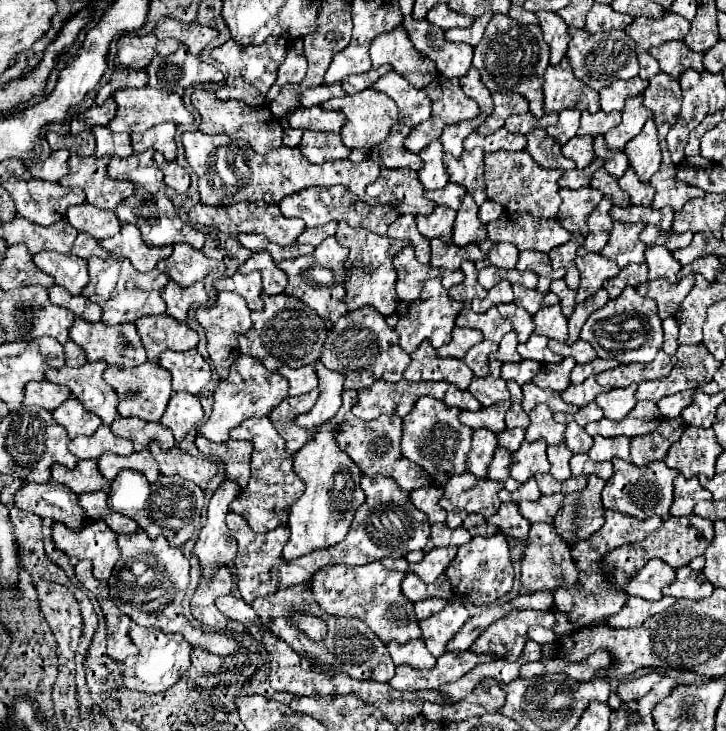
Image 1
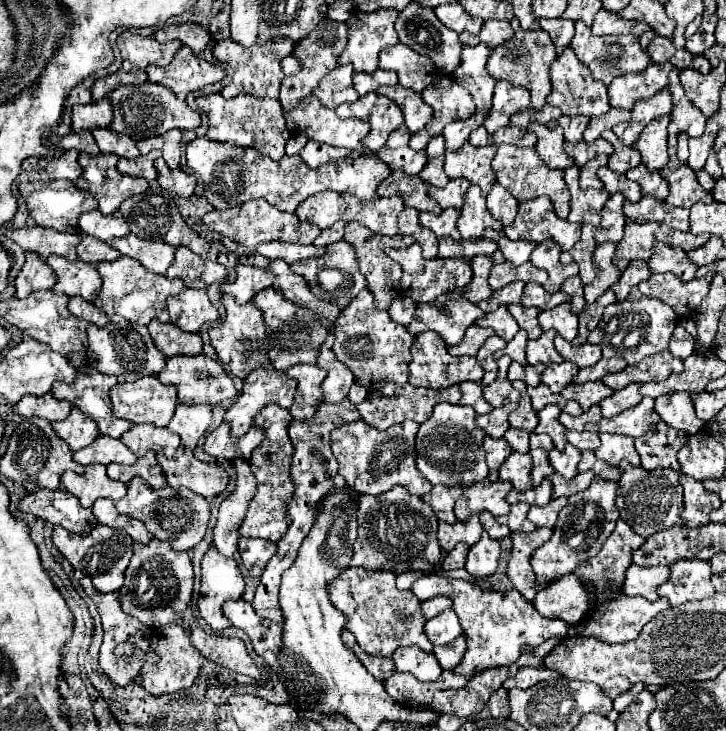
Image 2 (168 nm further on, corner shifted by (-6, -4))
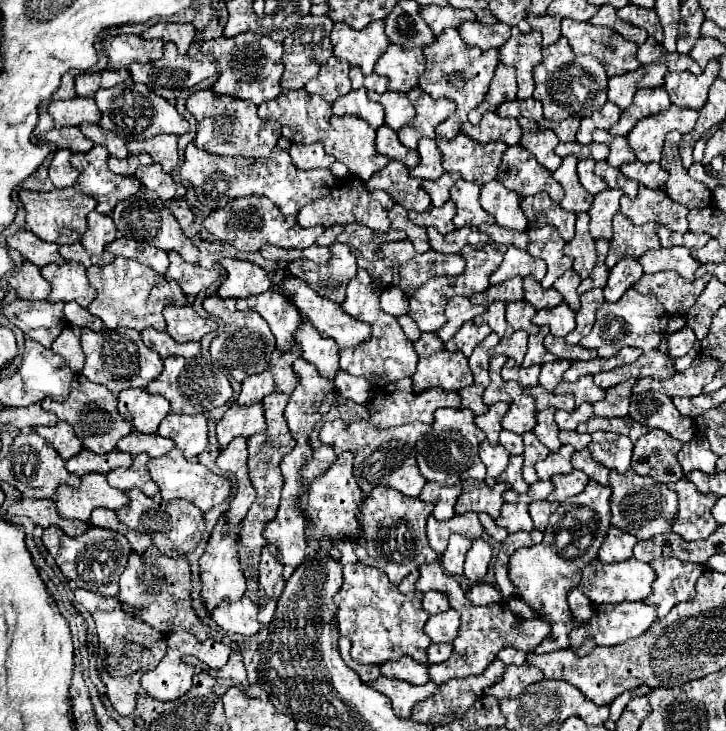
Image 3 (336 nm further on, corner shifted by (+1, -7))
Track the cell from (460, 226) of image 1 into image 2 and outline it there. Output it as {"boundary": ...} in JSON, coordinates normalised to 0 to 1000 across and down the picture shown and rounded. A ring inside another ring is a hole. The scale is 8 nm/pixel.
{"boundary":[[[646,253],[640,269],[638,269],[638,283],[635,283],[635,294],[629,300],[629,311],[638,327],[652,327],[652,324],[663,324],[665,316],[671,311],[690,316],[690,302],[679,300],[676,291],[671,289],[668,280],[668,267],[663,264],[663,259],[657,253]]]}

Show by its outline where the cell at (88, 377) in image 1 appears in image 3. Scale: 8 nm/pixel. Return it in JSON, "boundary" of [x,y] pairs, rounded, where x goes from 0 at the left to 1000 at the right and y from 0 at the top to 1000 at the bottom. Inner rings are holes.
{"boundary":[[[113,512],[102,514],[96,542],[91,547],[80,550],[80,547],[63,544],[55,553],[61,561],[74,564],[83,575],[91,575],[105,588],[105,594],[113,599],[116,613],[127,616],[132,621],[143,621],[143,618],[157,616],[163,602],[168,602],[171,596],[176,596],[182,591],[182,583],[163,569],[160,539],[154,539],[146,528],[135,528],[124,520],[118,520],[118,514],[113,514]]]}

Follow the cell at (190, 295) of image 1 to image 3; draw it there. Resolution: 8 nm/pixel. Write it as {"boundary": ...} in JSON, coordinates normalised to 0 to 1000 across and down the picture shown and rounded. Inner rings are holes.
{"boundary":[[[264,416],[256,419],[229,419],[226,421],[229,435],[229,454],[242,468],[259,468],[259,465],[275,465],[287,454],[295,454],[300,443],[295,438],[278,435]]]}

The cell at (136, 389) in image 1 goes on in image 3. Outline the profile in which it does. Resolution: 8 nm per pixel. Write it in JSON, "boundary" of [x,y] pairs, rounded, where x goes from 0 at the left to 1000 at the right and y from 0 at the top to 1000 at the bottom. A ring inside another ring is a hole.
{"boundary":[[[174,531],[163,539],[163,566],[196,594],[212,594],[231,564],[234,550],[204,534]]]}

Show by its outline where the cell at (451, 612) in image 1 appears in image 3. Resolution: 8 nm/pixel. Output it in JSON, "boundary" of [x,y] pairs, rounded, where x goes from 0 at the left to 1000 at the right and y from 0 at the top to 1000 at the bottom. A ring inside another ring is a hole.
{"boundary":[[[620,832],[617,837],[592,843],[590,851],[587,851],[587,856],[584,856],[584,865],[601,881],[606,881],[606,878],[623,878],[628,873],[631,856],[634,856],[634,843],[631,843],[628,834]]]}

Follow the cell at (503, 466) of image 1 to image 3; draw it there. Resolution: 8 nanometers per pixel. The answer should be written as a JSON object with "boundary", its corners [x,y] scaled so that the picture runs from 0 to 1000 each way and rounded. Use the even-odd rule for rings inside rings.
{"boundary":[[[702,624],[700,640],[686,651],[686,659],[700,659],[713,676],[722,676],[727,670],[727,662],[719,654],[719,629],[719,624]]]}

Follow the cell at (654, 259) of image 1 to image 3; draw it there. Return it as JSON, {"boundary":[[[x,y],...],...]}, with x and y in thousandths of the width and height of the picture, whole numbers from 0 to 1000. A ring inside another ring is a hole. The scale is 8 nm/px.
{"boundary":[[[926,337],[926,339],[909,339],[909,342],[895,342],[879,356],[887,367],[890,375],[904,375],[904,372],[917,372],[928,369],[939,380],[953,383],[959,367],[964,364],[961,356],[950,350],[950,342],[942,337]]]}

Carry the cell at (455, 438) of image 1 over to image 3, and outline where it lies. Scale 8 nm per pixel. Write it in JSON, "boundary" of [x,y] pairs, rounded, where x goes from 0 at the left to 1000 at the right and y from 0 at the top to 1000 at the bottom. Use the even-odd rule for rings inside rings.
{"boundary":[[[606,558],[598,566],[598,577],[587,596],[579,596],[573,605],[573,627],[581,651],[601,662],[631,662],[636,657],[667,657],[669,640],[658,624],[661,605],[669,602],[667,591],[653,580],[653,564],[647,561],[623,561]]]}

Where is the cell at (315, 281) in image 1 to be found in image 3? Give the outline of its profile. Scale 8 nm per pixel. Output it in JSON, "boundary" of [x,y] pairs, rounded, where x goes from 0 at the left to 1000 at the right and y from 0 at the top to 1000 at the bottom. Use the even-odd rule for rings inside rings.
{"boundary":[[[460,331],[455,342],[457,350],[449,361],[435,361],[427,356],[405,356],[394,367],[399,367],[399,375],[419,383],[441,405],[449,405],[452,410],[471,416],[471,410],[477,408],[477,391],[493,369],[490,342],[468,331]]]}

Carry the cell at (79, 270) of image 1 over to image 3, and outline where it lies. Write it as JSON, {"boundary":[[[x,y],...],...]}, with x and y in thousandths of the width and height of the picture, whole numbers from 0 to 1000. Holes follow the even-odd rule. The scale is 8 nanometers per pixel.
{"boundary":[[[88,358],[88,361],[63,361],[58,378],[72,389],[66,402],[69,413],[107,413],[110,419],[121,419],[132,399],[118,380],[118,367],[107,358]]]}

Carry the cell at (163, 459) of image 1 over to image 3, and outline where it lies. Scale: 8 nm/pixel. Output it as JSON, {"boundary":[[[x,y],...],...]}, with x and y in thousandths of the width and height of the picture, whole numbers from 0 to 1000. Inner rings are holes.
{"boundary":[[[245,613],[234,616],[223,627],[209,627],[204,632],[204,643],[207,643],[209,657],[220,665],[220,679],[229,687],[234,687],[240,681],[251,681],[251,684],[259,684],[259,687],[270,689],[278,700],[284,700],[292,692],[306,689],[317,679],[317,657],[311,651],[300,651],[300,648],[289,646],[284,637],[273,635],[270,629],[253,627]]]}

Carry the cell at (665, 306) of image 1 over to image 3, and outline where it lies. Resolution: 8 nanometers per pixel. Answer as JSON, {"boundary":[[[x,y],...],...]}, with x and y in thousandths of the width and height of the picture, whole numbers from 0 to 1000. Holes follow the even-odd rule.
{"boundary":[[[906,372],[906,375],[887,375],[873,389],[873,397],[906,408],[920,430],[945,430],[972,394],[975,383],[978,375],[948,386],[934,372]]]}

